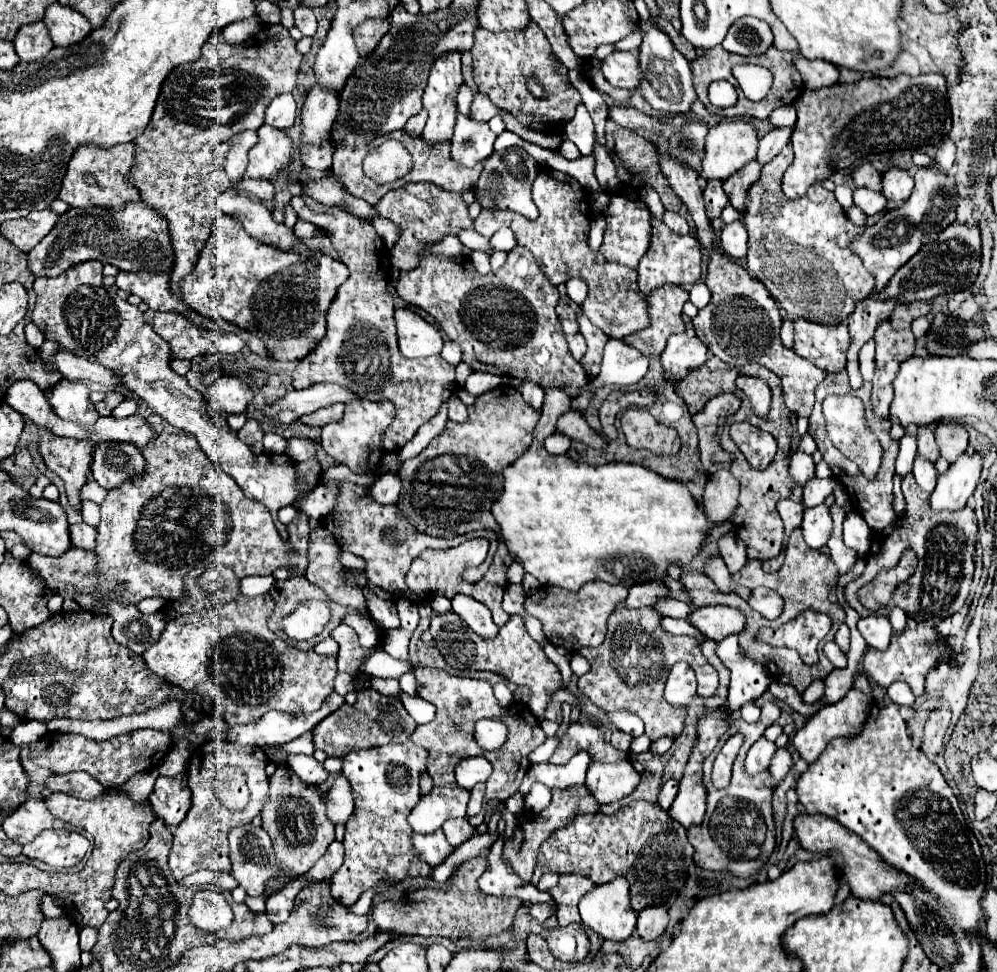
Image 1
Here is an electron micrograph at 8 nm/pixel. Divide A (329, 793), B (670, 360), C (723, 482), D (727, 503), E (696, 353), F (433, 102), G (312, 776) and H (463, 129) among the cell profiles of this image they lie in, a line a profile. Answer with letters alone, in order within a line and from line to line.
A
B E
C D
F
G
H

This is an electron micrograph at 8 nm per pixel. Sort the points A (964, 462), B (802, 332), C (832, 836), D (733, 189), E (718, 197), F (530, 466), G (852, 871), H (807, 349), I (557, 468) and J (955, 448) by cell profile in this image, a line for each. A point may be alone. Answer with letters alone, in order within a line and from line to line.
A
B H
C G
D
E
F I
J

